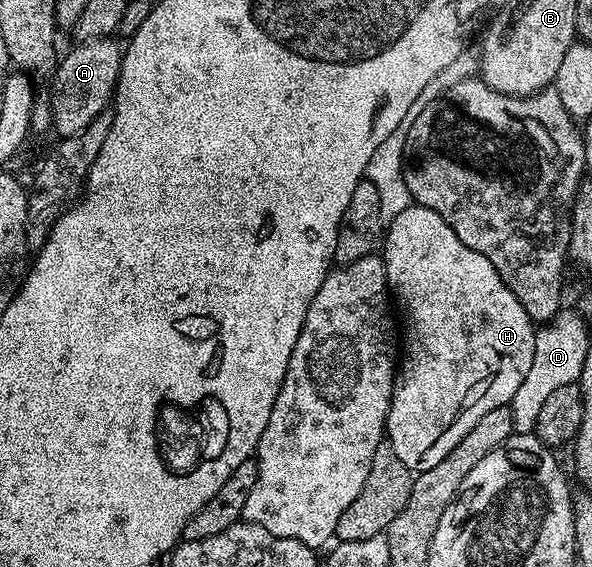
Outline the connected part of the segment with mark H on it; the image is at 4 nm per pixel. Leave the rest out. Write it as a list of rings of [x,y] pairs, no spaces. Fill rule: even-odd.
[[[412,202],[408,209],[387,221],[382,259],[388,287],[402,321],[402,355],[392,386],[386,440],[394,446],[394,454],[415,474],[442,462],[442,458],[474,430],[482,414],[510,404],[534,361],[537,329],[522,302],[518,302],[510,286],[502,282],[491,262],[478,254],[478,250],[470,250],[470,246],[450,230],[442,214],[426,206]]]

